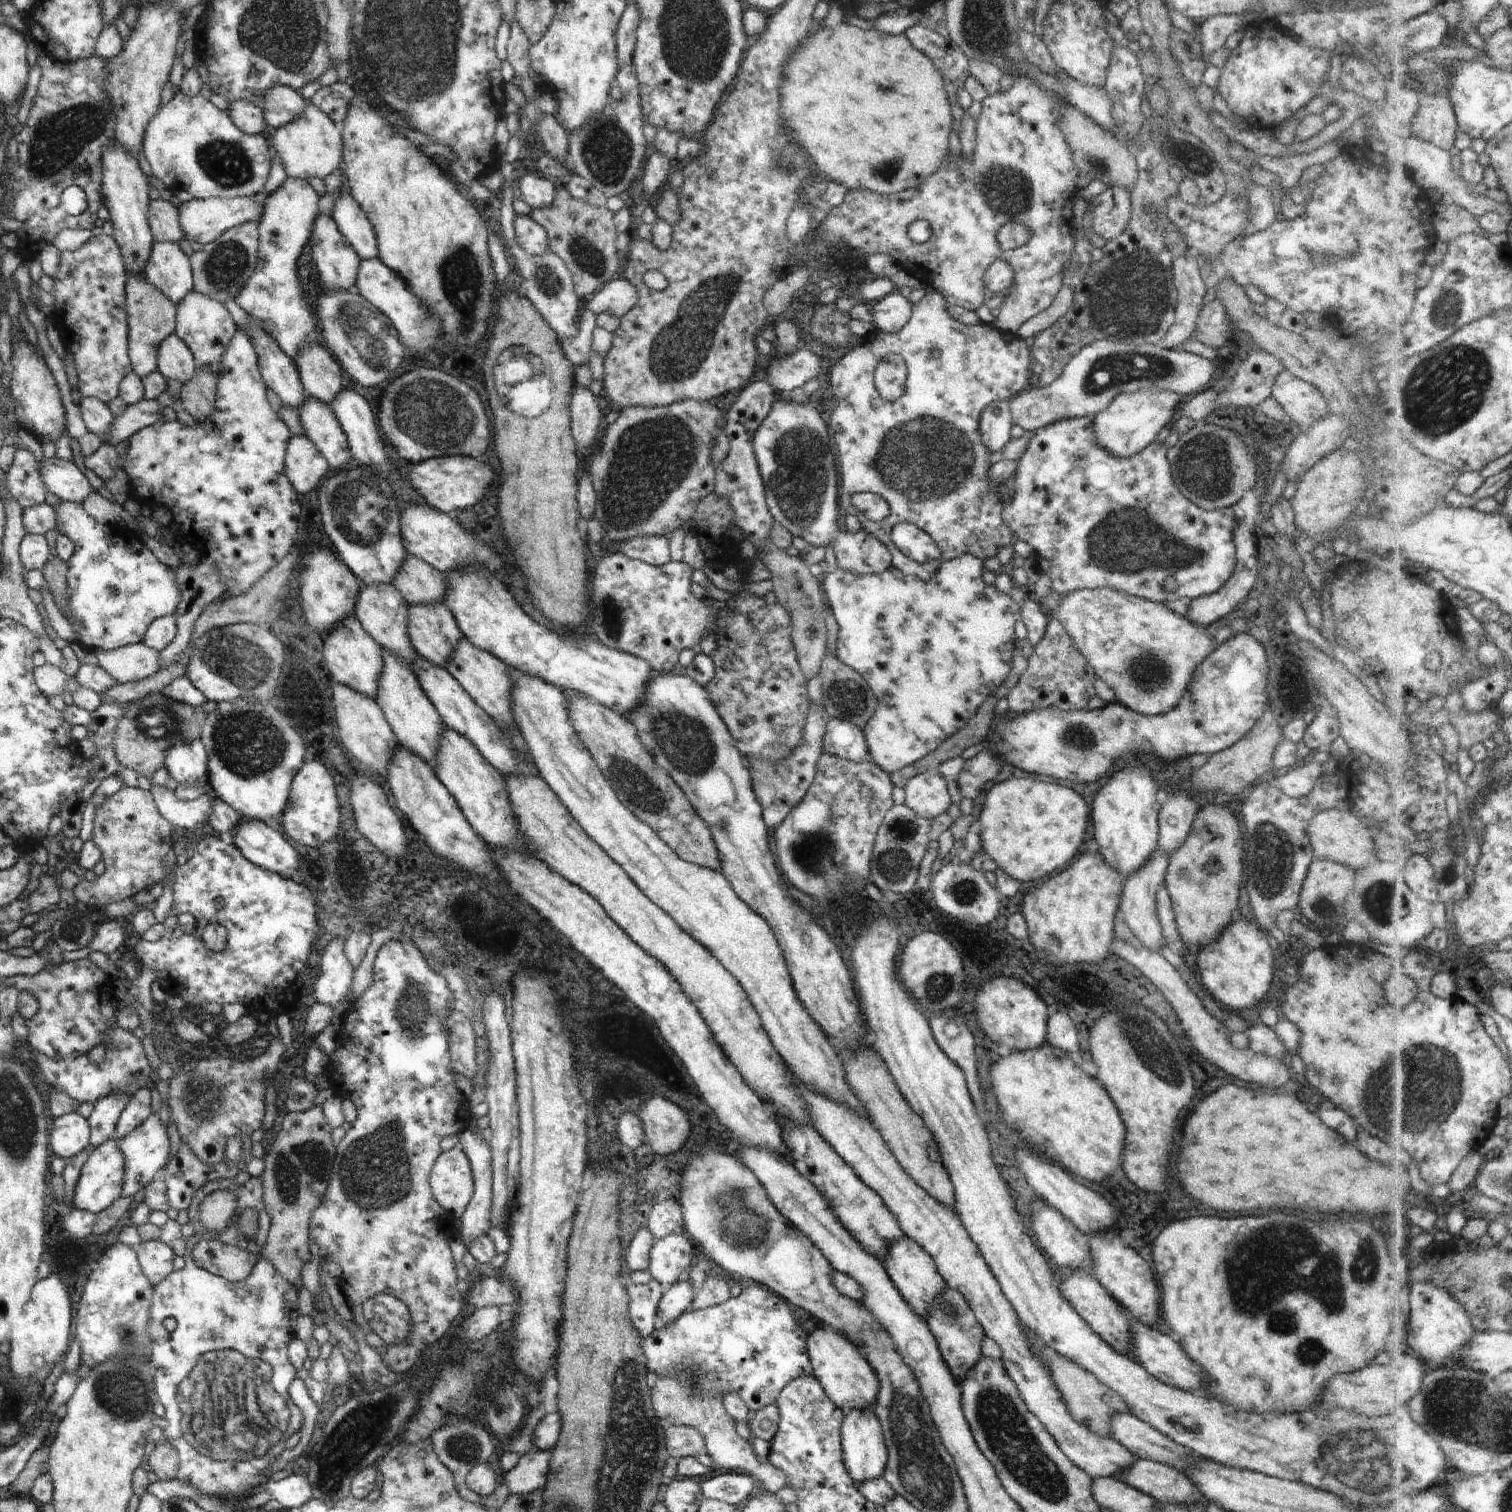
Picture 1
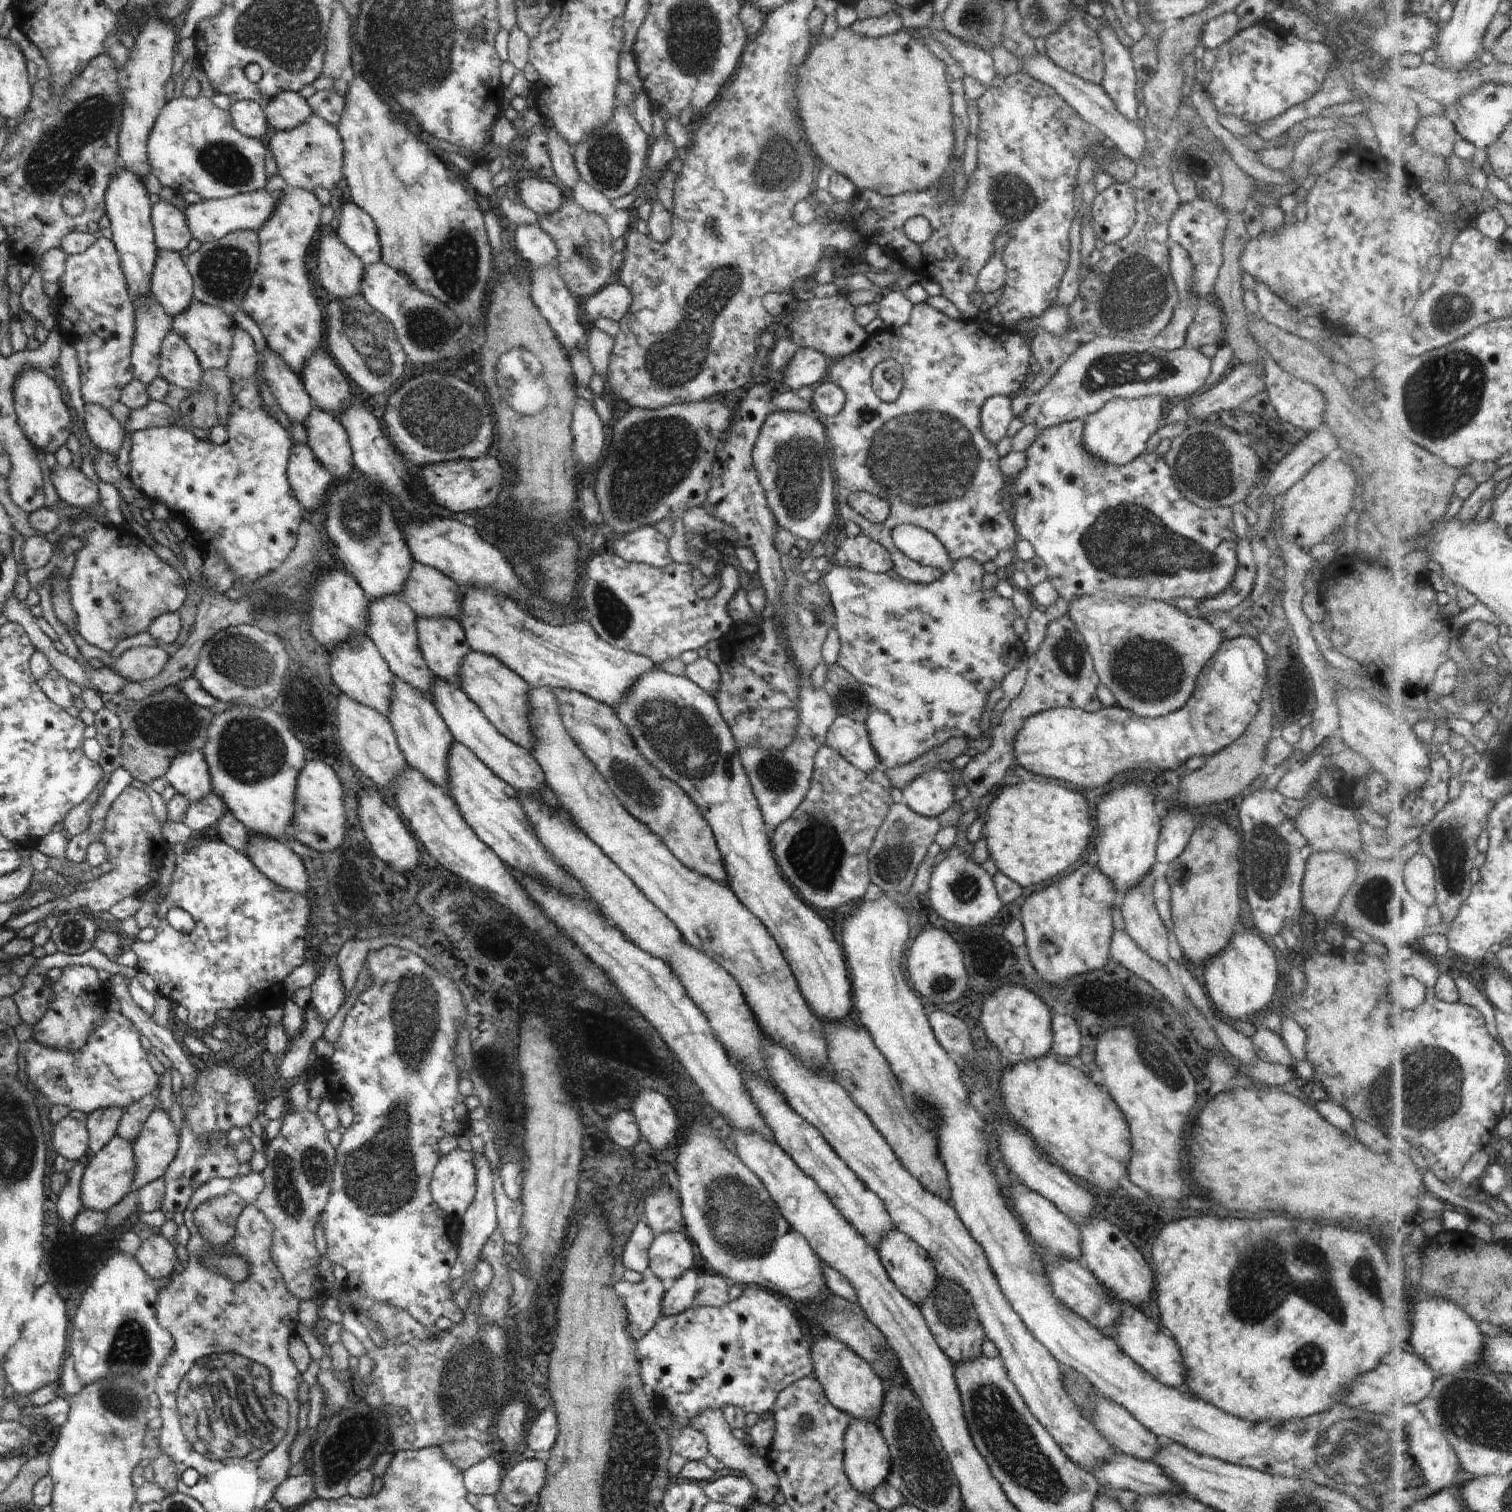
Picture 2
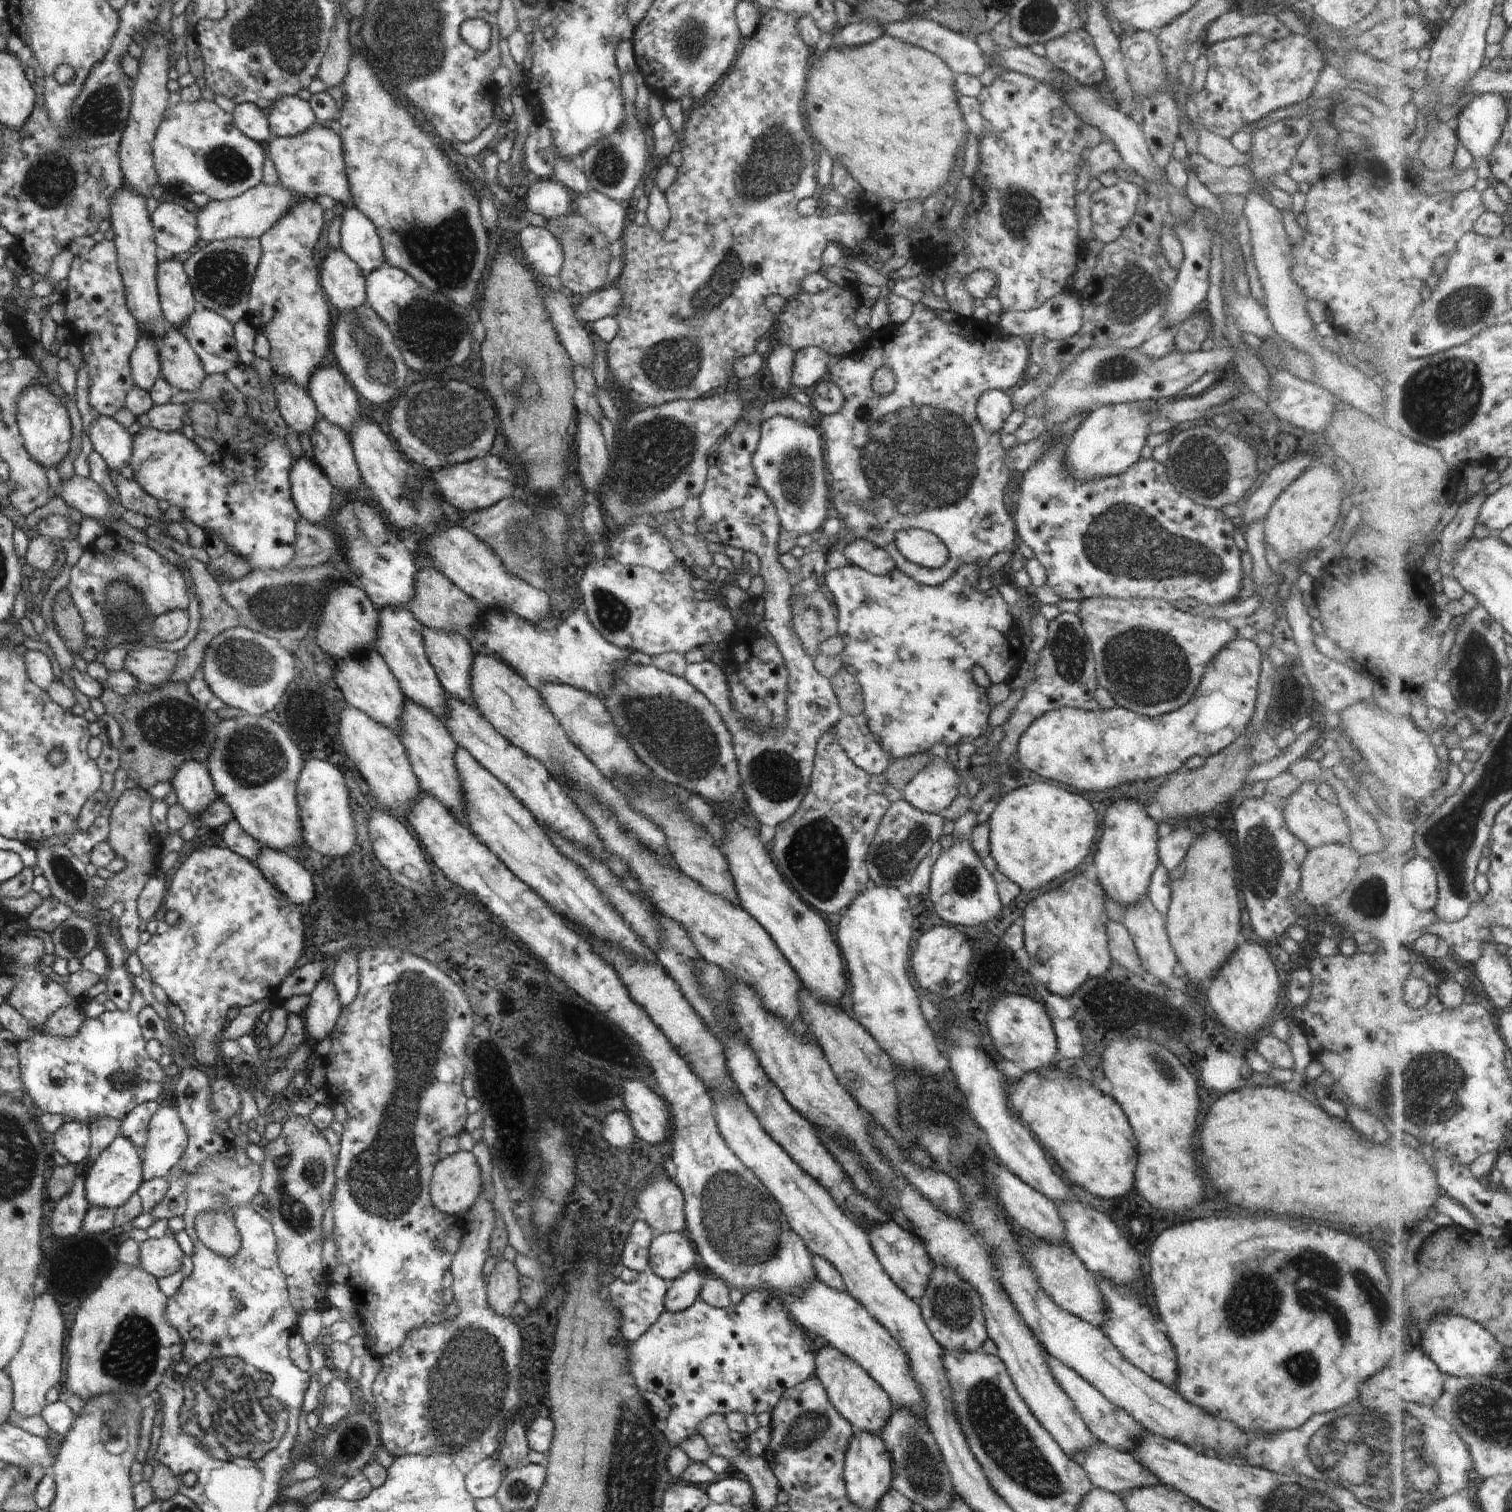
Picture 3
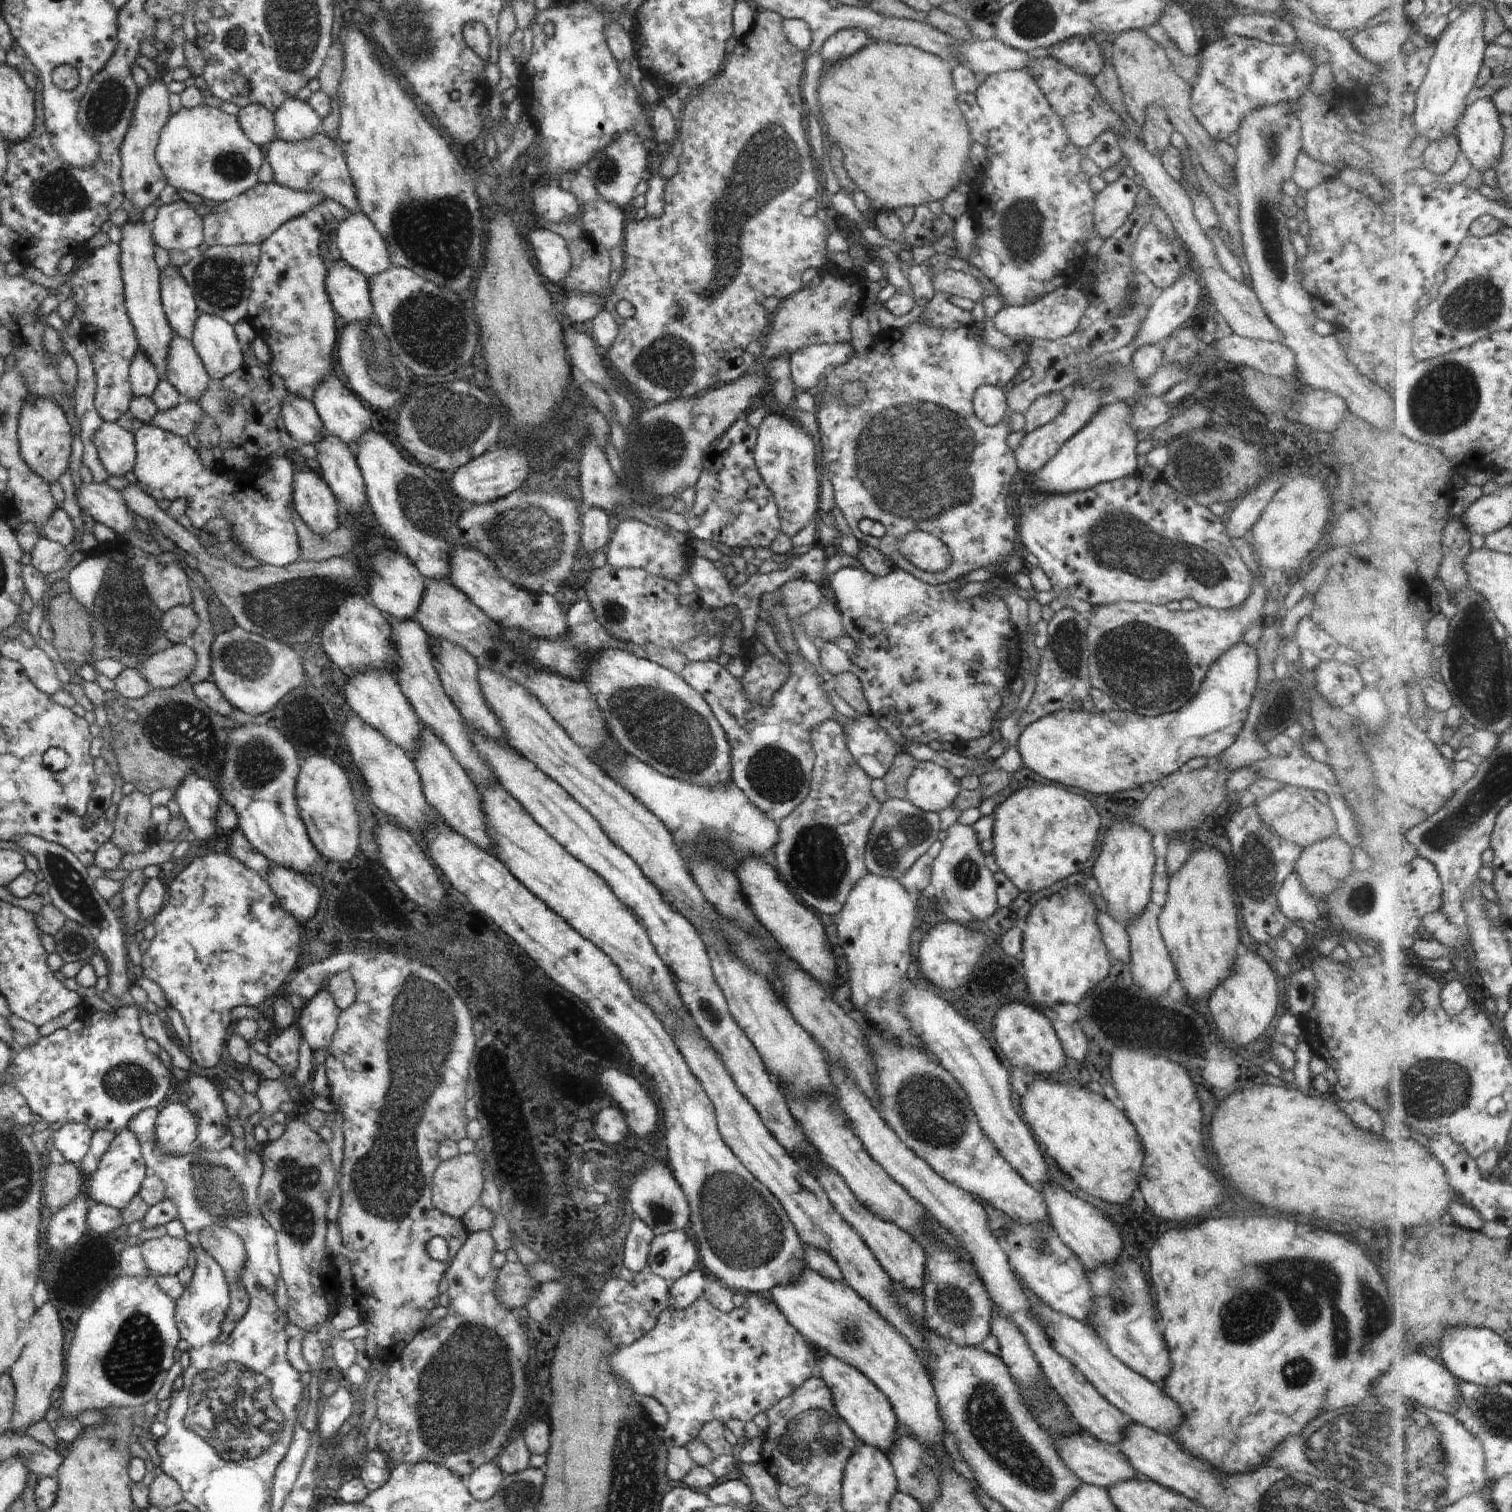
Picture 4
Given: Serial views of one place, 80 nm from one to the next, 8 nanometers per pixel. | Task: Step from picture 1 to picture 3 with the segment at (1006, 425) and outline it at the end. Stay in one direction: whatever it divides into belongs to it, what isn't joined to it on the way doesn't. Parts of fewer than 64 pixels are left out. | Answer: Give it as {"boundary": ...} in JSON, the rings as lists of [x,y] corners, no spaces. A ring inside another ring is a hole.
{"boundary":[[[1001,388],[986,390],[976,402],[976,416],[988,434],[1002,433],[1002,427],[1013,410],[1010,397]]]}

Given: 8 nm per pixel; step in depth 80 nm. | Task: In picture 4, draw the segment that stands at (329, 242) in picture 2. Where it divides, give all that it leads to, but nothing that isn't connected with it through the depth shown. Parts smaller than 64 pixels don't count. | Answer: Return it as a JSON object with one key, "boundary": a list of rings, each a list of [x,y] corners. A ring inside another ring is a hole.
{"boundary":[[[344,260],[327,263],[326,290],[334,311],[346,324],[370,322],[374,314],[368,280]]]}

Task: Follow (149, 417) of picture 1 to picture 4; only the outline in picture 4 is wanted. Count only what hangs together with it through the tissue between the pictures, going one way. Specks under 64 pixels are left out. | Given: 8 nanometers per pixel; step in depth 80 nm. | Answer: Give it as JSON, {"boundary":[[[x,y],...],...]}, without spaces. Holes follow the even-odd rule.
{"boundary":[[[186,401],[166,412],[156,412],[156,416],[150,420],[150,425],[186,439],[190,433],[194,432],[202,416],[204,416],[204,410],[197,403]]]}

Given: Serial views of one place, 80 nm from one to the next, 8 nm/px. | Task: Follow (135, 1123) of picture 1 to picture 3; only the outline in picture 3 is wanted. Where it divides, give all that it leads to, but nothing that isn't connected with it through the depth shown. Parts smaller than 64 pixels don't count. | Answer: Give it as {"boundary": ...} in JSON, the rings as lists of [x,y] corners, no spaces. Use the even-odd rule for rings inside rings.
{"boundary":[[[157,1101],[146,1102],[126,1114],[126,1118],[122,1120],[120,1134],[126,1136],[138,1150],[144,1148],[146,1138],[148,1138],[148,1124],[160,1107]]]}

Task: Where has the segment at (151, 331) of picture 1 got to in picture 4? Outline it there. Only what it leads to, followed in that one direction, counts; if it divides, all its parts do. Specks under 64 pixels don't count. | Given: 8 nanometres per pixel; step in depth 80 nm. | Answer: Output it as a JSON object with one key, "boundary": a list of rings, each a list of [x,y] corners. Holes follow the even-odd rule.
{"boundary":[[[140,349],[131,361],[129,378],[133,396],[144,398],[151,398],[158,382],[162,380],[162,376],[154,370],[154,366],[148,362],[146,354],[142,354]]]}

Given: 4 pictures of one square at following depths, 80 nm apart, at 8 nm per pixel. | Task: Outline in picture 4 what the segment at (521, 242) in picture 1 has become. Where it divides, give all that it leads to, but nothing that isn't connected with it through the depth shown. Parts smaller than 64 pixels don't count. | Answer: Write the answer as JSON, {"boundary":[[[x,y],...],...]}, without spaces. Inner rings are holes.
{"boundary":[[[547,229],[531,230],[525,240],[529,242],[538,272],[558,283],[566,279],[572,268],[572,256],[567,242]]]}

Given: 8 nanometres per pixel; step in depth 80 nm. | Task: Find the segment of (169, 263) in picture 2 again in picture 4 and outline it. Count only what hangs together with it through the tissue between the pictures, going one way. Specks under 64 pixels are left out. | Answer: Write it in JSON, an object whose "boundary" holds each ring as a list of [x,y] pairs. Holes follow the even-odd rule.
{"boundary":[[[168,265],[161,271],[160,291],[162,307],[174,334],[192,342],[194,322],[200,312],[197,310],[193,291],[182,278],[180,270]]]}

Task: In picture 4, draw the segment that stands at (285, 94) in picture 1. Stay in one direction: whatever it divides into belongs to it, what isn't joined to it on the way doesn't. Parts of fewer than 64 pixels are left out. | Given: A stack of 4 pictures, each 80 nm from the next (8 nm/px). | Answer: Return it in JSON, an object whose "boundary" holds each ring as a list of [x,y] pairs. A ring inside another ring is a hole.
{"boundary":[[[288,98],[273,113],[277,139],[286,142],[304,142],[323,132],[323,120],[307,102]]]}

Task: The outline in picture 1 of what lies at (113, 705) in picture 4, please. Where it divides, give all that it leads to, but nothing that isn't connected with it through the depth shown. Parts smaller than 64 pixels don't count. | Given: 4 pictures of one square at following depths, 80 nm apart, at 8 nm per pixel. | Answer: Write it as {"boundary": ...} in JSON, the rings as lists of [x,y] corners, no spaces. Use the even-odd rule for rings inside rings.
{"boundary":[[[150,694],[136,703],[124,703],[124,716],[117,724],[114,734],[114,749],[118,763],[124,768],[136,771],[149,779],[158,768],[165,766],[166,750],[182,740],[201,740],[202,726],[206,722],[206,713],[202,710],[166,698],[164,694]]]}

